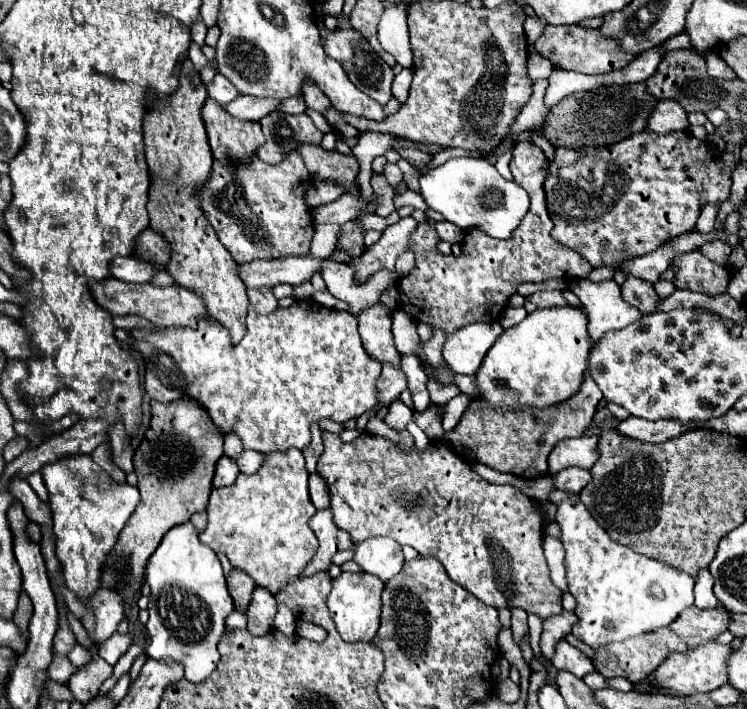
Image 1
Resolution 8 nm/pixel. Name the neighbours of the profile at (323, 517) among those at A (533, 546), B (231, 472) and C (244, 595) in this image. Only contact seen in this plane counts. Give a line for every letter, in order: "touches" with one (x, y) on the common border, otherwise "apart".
A: touches (340, 527)
B: apart
C: apart

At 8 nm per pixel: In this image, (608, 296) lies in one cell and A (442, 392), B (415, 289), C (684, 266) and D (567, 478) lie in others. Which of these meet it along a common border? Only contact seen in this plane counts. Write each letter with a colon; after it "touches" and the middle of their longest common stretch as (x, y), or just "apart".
A: apart
B: touches (578, 277)
C: apart
D: apart

